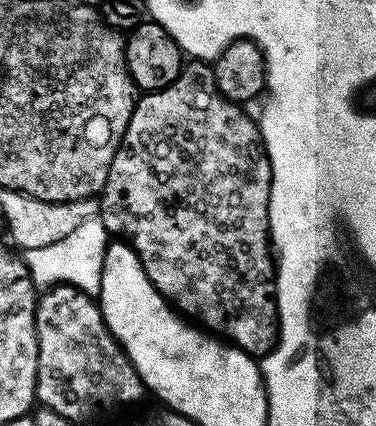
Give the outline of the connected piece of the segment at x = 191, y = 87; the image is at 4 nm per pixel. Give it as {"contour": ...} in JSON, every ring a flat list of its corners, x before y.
{"contour":[[191,62,167,88,148,91,138,97,133,114,129,118,129,126,123,135,123,143,119,145,117,154,109,166,109,174,101,199,98,201,100,204,97,212,112,237,122,238,135,249,149,282,153,282,155,289,163,295,168,304,178,309,184,317,198,322,204,329,220,337,229,338,230,343,236,348,243,349,253,357,262,358,275,347,279,339,279,308,275,304,275,262,267,227,271,197,271,163,261,151,261,137,256,125,243,120,243,112,239,109,242,107,220,96,218,91,210,87,207,89,203,85,210,85,212,80,213,68,210,63]]}

